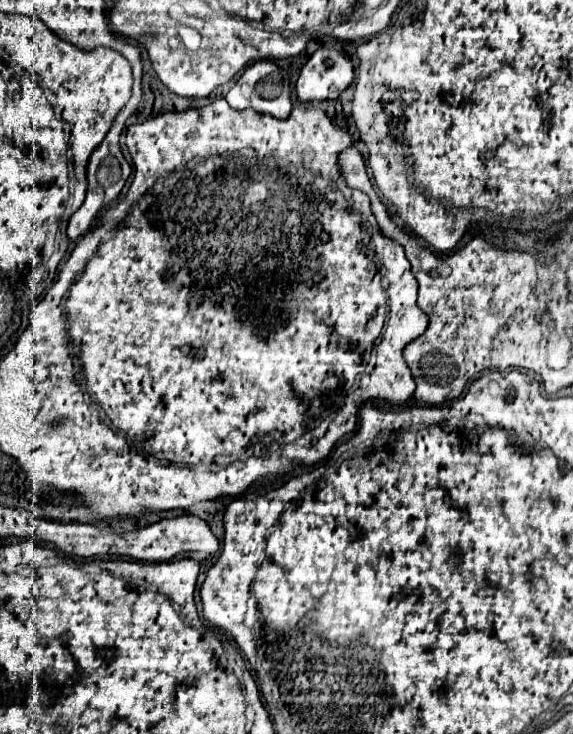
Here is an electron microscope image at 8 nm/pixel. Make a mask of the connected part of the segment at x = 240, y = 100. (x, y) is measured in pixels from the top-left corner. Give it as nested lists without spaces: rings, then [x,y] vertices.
[[[259,60],[259,62],[251,64],[251,66],[247,66],[247,70],[243,72],[243,76],[235,82],[235,86],[227,92],[225,98],[231,104],[231,108],[237,108],[237,110],[253,108],[257,112],[267,112],[267,114],[271,114],[275,118],[287,118],[289,112],[291,112],[289,78],[271,60]]]

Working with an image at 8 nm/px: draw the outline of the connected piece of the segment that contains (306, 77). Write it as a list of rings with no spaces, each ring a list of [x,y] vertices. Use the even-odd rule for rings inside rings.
[[[319,48],[301,68],[297,96],[301,102],[337,98],[353,80],[351,60],[331,48]]]

